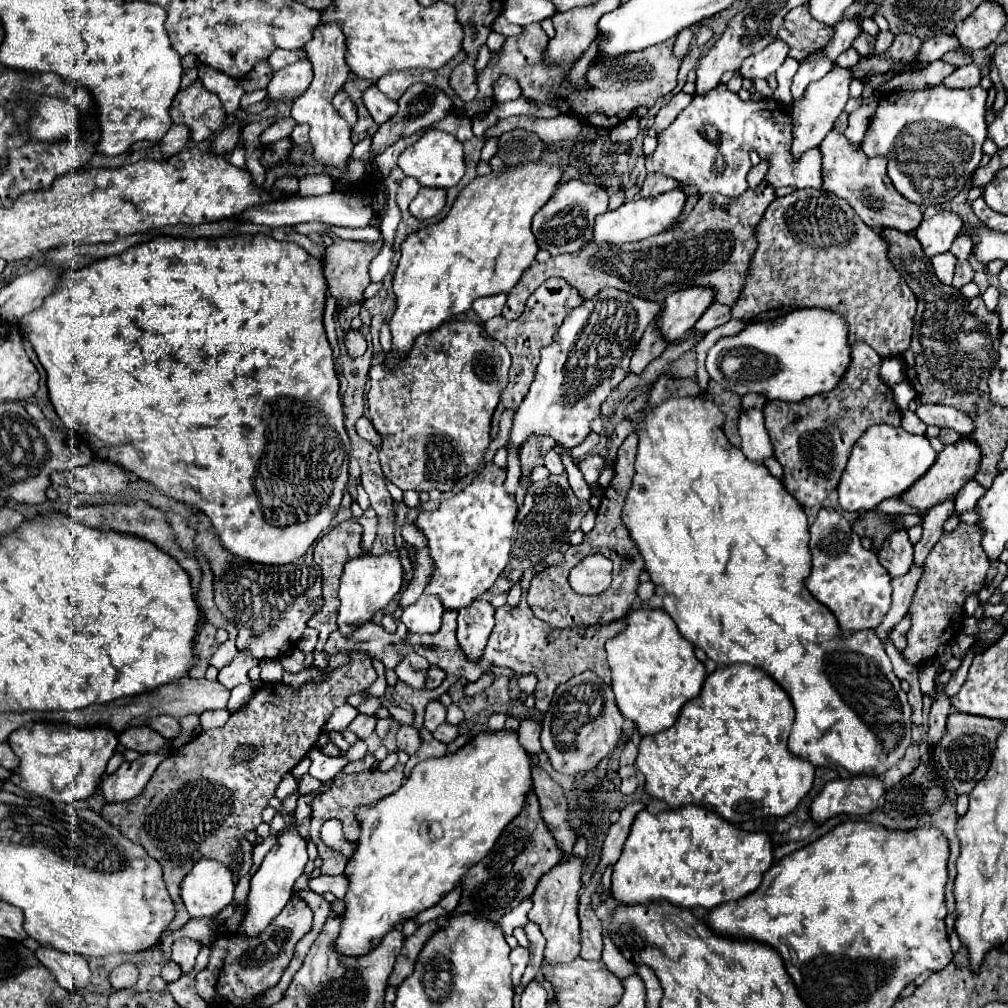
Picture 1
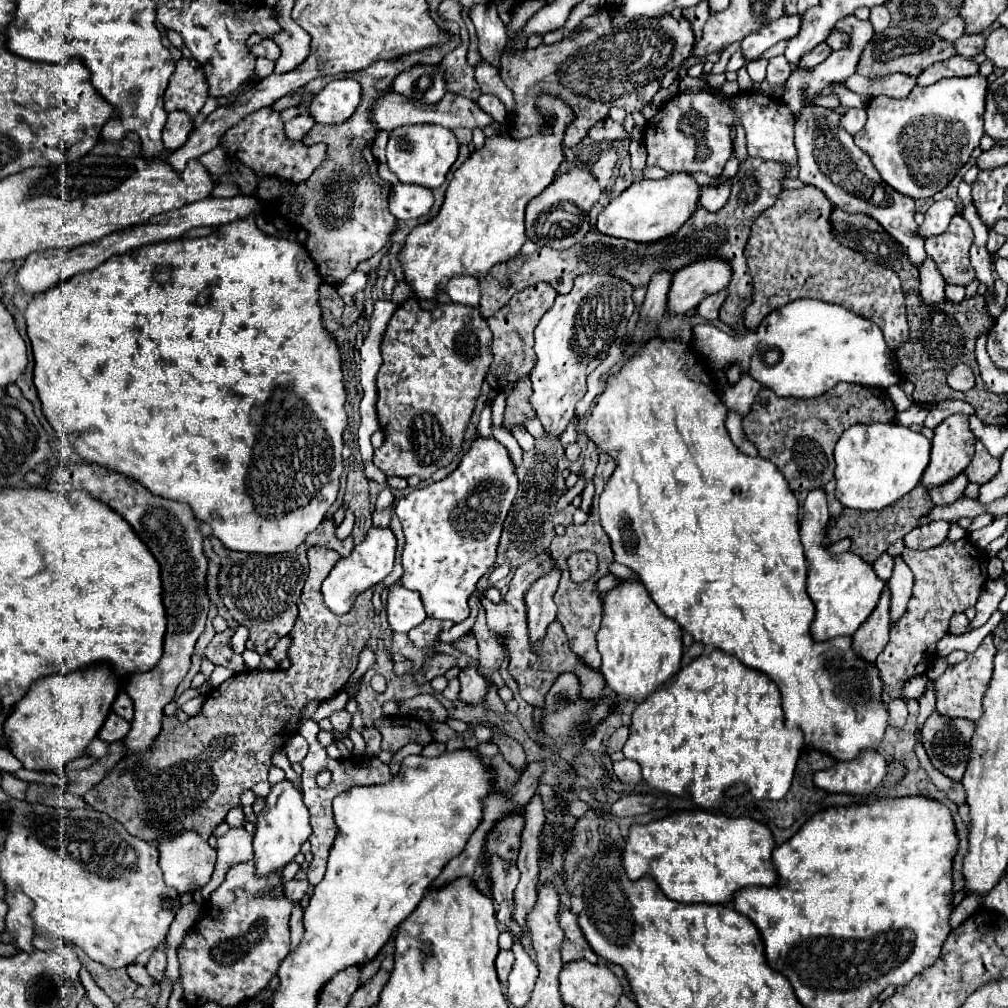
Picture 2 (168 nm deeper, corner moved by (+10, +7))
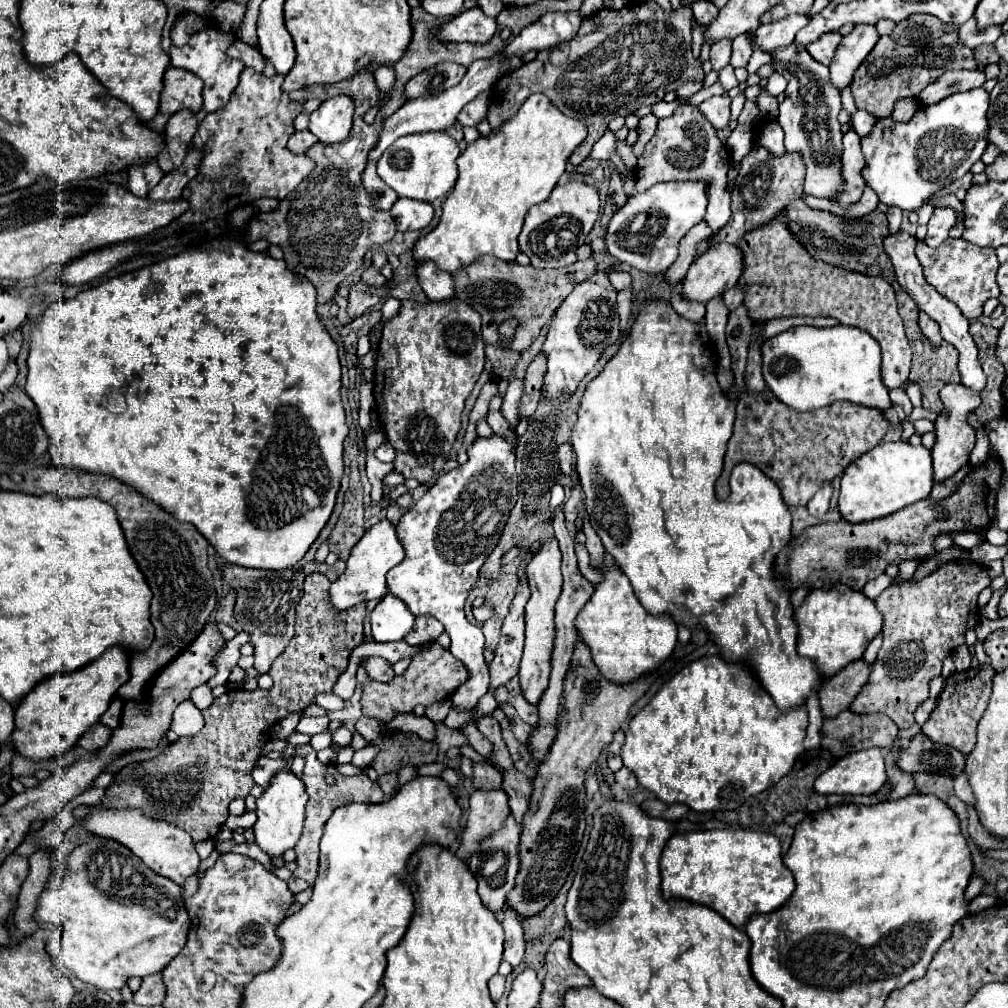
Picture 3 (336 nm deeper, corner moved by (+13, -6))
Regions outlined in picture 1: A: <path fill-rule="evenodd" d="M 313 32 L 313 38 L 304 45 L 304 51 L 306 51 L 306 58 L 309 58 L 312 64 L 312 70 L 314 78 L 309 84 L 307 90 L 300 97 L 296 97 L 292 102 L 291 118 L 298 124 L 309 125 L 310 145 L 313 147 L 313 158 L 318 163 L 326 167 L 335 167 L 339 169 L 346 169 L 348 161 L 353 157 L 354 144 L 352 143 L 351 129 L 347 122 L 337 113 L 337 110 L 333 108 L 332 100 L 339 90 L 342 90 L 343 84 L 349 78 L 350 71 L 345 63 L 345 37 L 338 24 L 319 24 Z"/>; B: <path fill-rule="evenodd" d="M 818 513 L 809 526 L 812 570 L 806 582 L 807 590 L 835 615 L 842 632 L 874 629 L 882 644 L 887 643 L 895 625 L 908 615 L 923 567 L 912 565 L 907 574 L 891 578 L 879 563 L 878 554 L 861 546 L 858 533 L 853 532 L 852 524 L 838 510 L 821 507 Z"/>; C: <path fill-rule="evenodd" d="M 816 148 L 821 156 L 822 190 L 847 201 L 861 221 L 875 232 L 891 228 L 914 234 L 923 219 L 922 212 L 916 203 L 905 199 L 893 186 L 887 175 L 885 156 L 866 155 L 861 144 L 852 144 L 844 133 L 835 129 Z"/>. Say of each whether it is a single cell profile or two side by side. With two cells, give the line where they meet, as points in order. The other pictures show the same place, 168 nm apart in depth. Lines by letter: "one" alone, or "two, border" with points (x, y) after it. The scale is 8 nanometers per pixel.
A: one
B: two, border (892, 578), (890, 581), (890, 605), (875, 629)
C: one

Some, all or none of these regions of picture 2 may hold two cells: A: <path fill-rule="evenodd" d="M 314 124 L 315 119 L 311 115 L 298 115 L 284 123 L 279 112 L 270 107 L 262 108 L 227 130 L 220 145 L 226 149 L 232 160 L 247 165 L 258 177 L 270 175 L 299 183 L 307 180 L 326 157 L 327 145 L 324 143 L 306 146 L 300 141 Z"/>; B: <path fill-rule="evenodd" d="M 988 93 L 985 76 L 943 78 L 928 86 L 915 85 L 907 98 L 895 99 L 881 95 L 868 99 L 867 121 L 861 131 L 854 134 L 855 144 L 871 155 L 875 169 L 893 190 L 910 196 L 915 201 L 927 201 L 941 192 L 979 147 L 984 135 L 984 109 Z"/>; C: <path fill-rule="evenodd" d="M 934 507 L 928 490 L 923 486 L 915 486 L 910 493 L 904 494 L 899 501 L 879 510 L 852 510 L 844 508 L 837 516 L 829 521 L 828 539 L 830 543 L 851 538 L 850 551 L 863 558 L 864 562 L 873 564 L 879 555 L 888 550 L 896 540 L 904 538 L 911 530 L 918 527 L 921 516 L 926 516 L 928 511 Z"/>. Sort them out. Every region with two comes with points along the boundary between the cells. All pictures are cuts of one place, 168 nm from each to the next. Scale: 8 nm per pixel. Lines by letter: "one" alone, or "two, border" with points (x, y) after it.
A: two, border (284, 123), (284, 133), (291, 139), (299, 141)
B: one
C: one

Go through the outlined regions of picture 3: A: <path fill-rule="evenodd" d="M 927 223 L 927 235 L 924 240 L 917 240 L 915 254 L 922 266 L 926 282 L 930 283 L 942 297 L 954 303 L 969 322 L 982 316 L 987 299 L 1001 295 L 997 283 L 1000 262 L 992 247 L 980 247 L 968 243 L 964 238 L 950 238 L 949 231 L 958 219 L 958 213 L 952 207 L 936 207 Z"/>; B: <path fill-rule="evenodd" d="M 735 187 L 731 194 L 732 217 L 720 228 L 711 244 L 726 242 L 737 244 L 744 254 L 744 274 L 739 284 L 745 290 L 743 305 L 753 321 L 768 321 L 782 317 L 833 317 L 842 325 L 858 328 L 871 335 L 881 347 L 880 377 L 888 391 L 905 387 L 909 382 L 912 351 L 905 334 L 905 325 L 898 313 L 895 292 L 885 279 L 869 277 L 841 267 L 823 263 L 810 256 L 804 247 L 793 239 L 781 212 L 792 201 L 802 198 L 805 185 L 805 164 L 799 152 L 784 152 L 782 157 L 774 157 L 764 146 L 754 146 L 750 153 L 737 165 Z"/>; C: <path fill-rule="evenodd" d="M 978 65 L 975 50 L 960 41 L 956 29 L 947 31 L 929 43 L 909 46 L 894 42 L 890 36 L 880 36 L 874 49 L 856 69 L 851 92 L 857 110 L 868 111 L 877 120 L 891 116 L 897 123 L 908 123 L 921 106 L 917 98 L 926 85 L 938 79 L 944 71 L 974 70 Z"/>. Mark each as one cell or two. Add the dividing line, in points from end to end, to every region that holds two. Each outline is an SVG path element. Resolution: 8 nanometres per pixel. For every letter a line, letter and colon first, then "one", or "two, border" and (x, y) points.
A: two, border (947, 236), (939, 244), (932, 247), (922, 240)
B: two, border (780, 214), (749, 231), (736, 243)
C: two, border (916, 98), (901, 98), (894, 105), (890, 113), (891, 115)

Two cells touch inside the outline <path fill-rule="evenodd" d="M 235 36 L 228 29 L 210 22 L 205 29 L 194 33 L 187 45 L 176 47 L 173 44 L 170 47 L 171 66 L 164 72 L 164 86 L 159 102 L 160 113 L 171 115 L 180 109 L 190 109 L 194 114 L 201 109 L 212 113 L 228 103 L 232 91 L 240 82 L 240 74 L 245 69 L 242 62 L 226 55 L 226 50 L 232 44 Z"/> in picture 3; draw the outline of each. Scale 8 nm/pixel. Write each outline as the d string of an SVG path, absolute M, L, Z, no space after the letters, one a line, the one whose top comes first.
M210 22L205 29L201 29L199 33L194 33L187 45L176 47L173 44L170 47L171 66L199 75L204 81L203 109L208 113L217 111L221 106L224 107L224 104L228 103L232 91L236 89L238 82L240 82L240 74L245 69L242 62L226 55L226 50L232 44L235 36L228 29Z
M169 66L164 72L164 86L160 94L159 112L164 115L174 114L180 109L190 109L194 114L203 109L204 81L199 75L185 69Z

